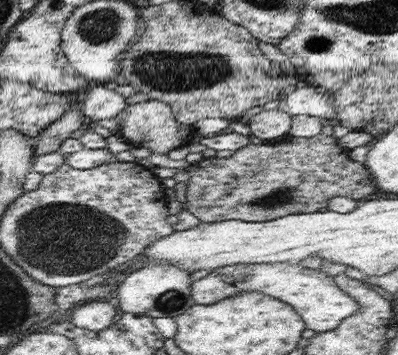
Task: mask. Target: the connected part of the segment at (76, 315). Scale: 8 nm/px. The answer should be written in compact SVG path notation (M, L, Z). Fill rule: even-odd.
M104 299L87 302L71 310L73 325L83 329L101 331L113 323L113 317L120 311Z

